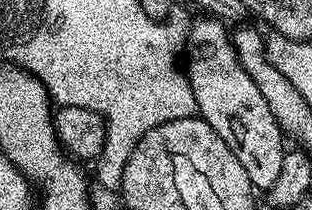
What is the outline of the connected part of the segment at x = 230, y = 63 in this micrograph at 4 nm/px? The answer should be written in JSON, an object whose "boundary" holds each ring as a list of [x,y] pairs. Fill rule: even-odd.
{"boundary":[[[203,19],[190,23],[187,45],[187,75],[200,119],[206,120],[211,130],[231,146],[231,154],[235,154],[239,166],[247,170],[254,189],[268,190],[283,167],[286,137],[275,114],[271,114],[271,106],[267,106],[267,98],[259,94],[259,86],[255,86],[247,70],[241,68],[230,29],[220,19]]]}

